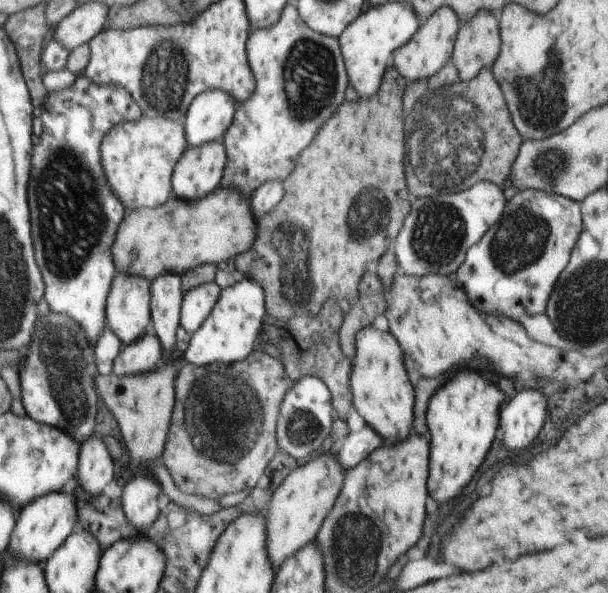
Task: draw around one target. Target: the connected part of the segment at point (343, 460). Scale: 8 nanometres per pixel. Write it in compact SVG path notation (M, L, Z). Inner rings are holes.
M364 424L358 432L350 433L344 438L334 457L344 468L351 469L384 442L370 426Z

